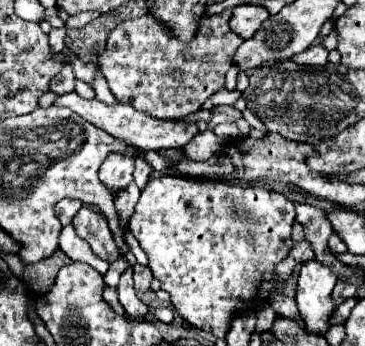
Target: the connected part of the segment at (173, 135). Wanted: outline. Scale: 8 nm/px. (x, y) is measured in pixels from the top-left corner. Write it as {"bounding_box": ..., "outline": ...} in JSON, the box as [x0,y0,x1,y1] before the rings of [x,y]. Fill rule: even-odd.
{"bounding_box":[55,92,199,150],"outline":[[[69,92],[69,94],[63,94],[63,96],[57,96],[55,100],[57,106],[67,106],[71,108],[73,112],[77,112],[81,118],[89,120],[91,124],[99,126],[101,130],[109,132],[111,136],[119,138],[119,140],[125,140],[141,150],[161,150],[161,148],[183,148],[197,132],[199,128],[195,124],[185,124],[185,122],[179,122],[179,120],[157,120],[157,118],[151,118],[143,112],[137,112],[135,108],[131,108],[131,104],[103,104],[99,102],[97,98],[93,100],[85,100],[81,98],[77,92]]]}

